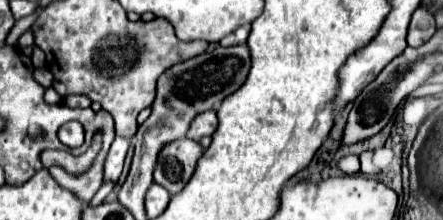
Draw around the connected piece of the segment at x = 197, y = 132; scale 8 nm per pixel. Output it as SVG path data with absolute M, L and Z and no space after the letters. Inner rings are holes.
M207 110L191 122L191 128L187 130L187 138L199 142L203 136L211 136L215 128L217 128L217 114L213 110Z

